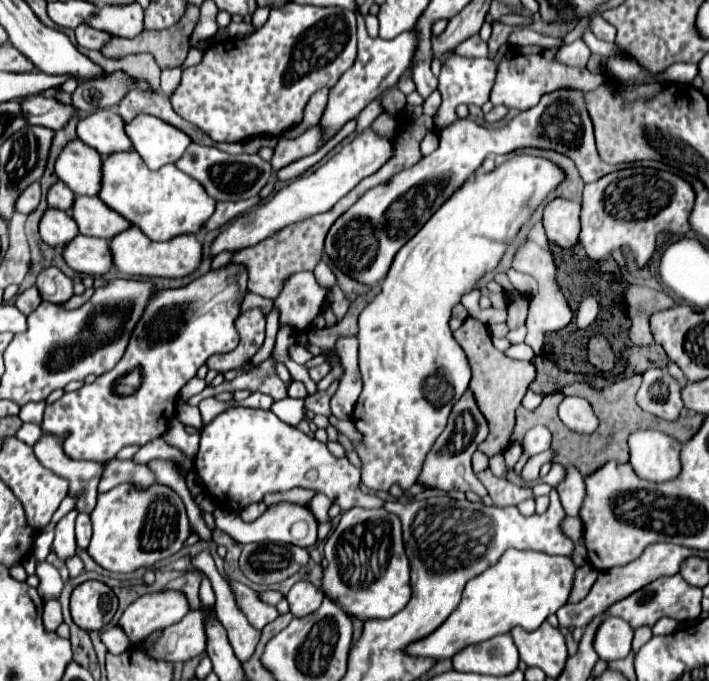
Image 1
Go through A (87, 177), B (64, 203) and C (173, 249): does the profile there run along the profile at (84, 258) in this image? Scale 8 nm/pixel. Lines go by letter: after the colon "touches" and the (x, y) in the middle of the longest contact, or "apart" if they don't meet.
A: apart
B: apart
C: touches (112, 255)

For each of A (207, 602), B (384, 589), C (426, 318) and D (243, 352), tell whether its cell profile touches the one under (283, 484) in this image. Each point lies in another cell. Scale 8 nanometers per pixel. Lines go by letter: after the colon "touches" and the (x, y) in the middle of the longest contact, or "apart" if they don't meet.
A: apart
B: touches (362, 507)
C: touches (360, 477)
D: apart

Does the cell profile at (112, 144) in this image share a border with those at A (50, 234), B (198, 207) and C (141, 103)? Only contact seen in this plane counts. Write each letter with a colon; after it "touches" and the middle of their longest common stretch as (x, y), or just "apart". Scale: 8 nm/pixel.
A: apart
B: touches (116, 152)
C: touches (119, 115)

